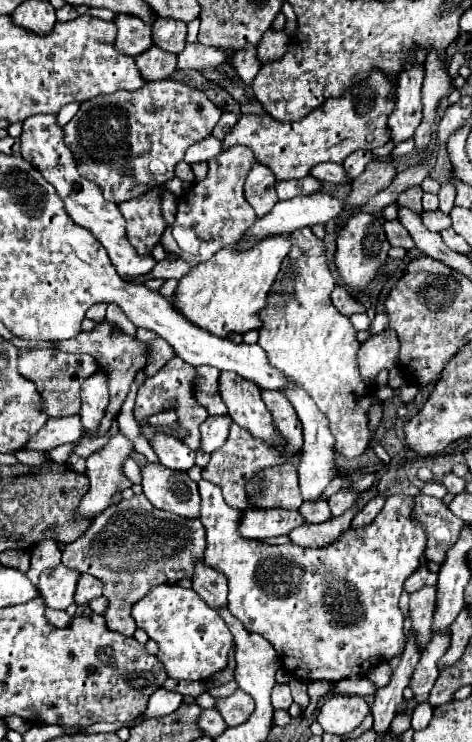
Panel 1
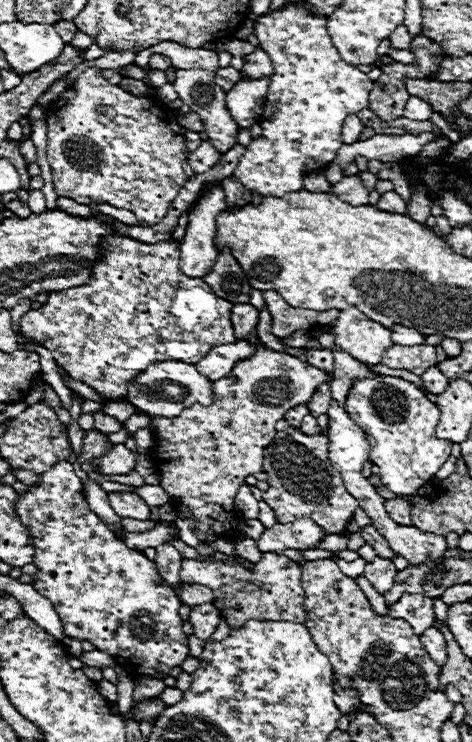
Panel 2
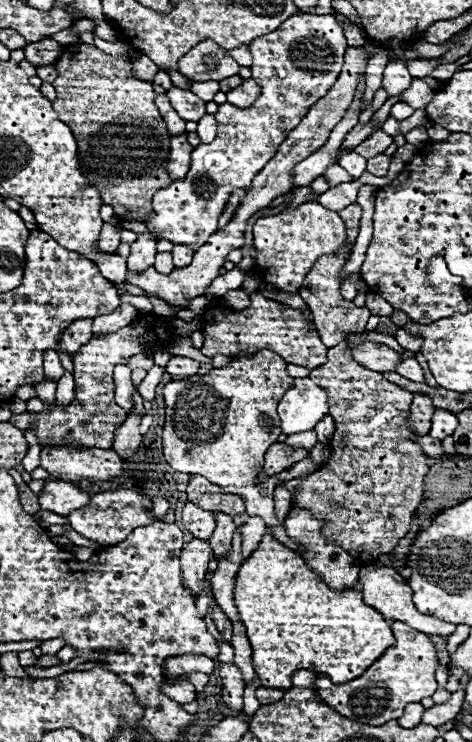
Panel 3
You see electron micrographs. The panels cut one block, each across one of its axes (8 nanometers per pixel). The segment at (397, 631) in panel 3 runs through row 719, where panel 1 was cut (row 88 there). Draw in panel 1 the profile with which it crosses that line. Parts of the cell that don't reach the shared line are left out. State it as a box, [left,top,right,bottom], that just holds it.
[222,70,398,180]

